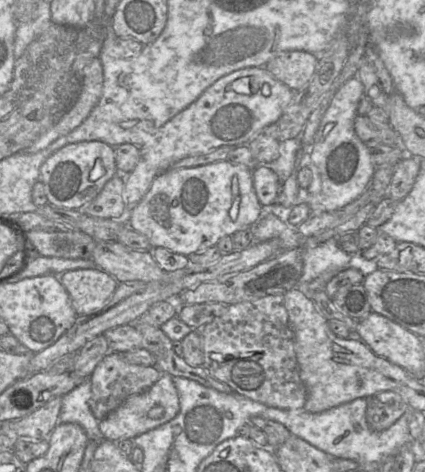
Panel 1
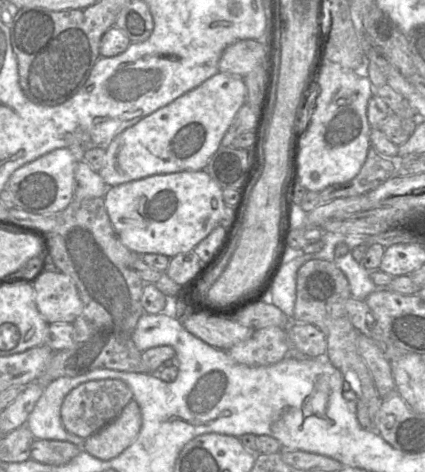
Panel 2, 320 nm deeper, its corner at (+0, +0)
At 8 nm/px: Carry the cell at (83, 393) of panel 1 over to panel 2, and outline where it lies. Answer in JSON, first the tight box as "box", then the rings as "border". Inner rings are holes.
{"box":[26,369,119,449],"border":[[[96,369],[75,377],[60,377],[48,383],[44,392],[30,413],[26,426],[35,439],[68,441],[83,449],[85,439],[69,433],[61,420],[61,406],[67,394],[87,381],[88,376],[111,374],[109,377],[119,377],[117,370]]]}

